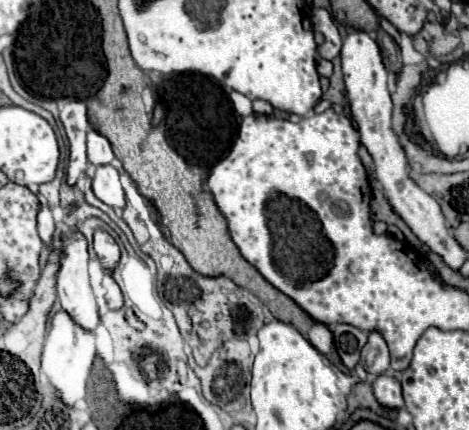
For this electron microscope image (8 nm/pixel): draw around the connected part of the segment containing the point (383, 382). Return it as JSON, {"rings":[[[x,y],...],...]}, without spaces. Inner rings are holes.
{"rings":[[[378,375],[376,381],[374,381],[374,395],[376,399],[386,405],[386,407],[394,407],[394,409],[400,409],[404,405],[404,399],[402,399],[402,387],[400,387],[400,381],[392,375]]]}

